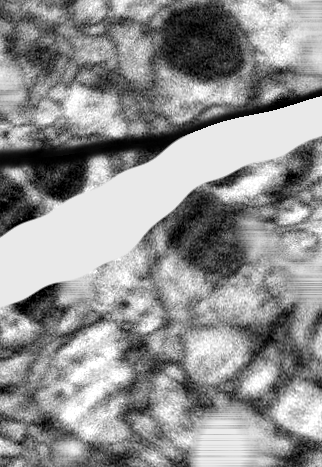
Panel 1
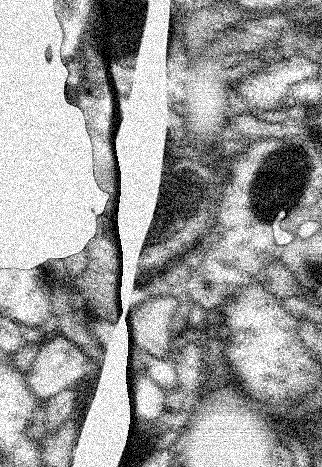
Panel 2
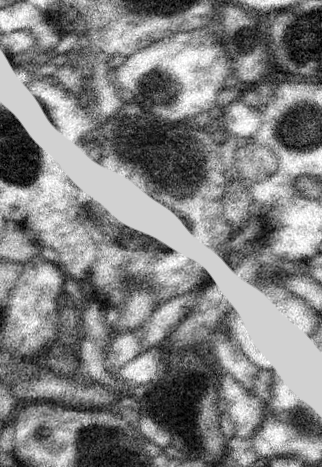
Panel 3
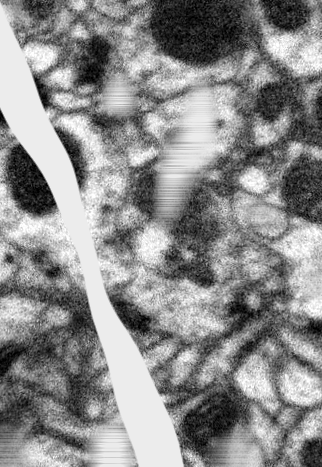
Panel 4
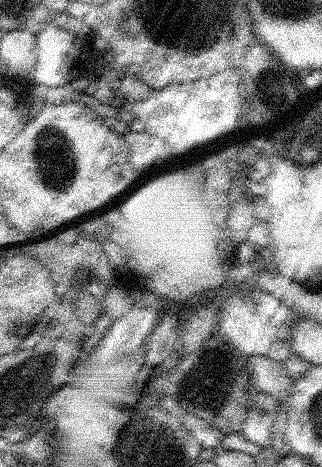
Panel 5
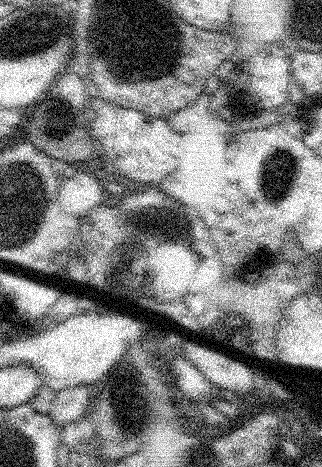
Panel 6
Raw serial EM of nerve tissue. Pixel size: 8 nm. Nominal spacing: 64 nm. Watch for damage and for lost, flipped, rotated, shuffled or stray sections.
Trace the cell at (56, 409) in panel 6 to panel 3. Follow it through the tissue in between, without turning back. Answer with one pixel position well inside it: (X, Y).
(247, 411)

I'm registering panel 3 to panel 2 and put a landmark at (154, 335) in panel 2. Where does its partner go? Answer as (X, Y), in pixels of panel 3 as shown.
(138, 298)

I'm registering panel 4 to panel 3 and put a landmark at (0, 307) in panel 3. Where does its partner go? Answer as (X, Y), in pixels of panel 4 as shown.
(15, 338)

